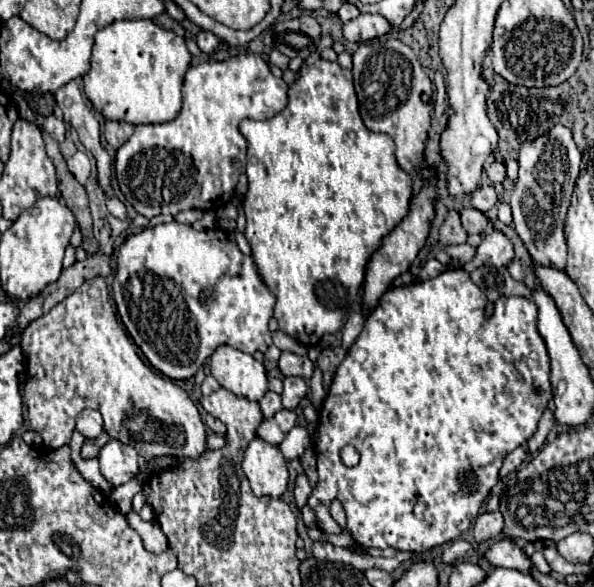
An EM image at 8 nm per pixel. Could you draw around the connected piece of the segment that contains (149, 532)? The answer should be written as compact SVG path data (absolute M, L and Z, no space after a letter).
M134 511L128 513L126 517L128 517L130 525L140 533L140 537L142 537L142 541L144 541L144 547L146 547L150 553L162 553L162 551L168 549L168 541L166 541L166 537L164 537L164 533L162 533L162 529L160 529L160 525L158 525L156 521L146 523L146 521L142 521L140 515L134 513Z

